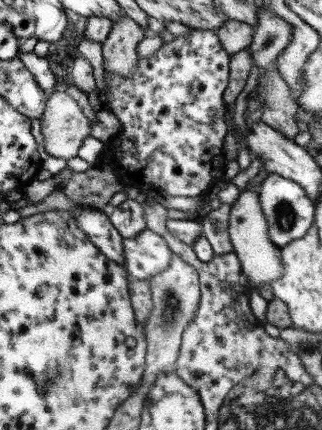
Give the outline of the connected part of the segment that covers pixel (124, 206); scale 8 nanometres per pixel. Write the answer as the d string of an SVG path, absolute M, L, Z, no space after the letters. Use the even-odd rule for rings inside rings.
M127 198L108 211L109 219L119 234L125 238L135 238L147 229L143 204Z

